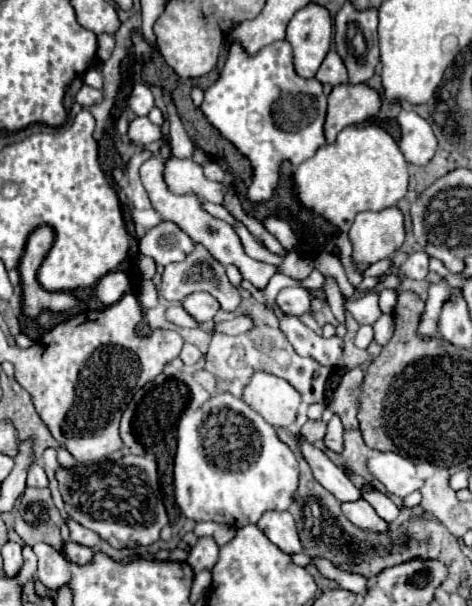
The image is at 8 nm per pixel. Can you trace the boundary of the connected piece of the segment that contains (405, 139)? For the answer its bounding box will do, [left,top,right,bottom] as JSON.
[397,107,437,165]

